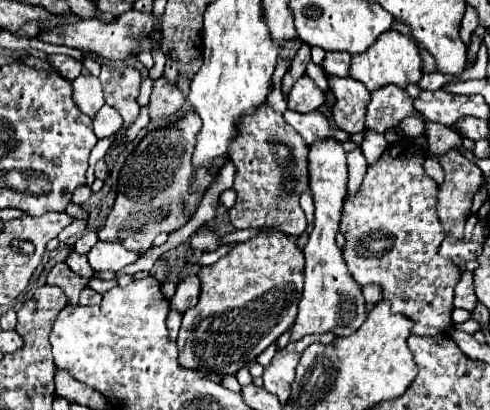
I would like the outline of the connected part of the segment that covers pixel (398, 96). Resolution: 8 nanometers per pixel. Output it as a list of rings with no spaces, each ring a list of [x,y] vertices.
[[[384,85],[384,87],[378,87],[376,91],[370,93],[370,103],[368,103],[368,111],[366,111],[366,129],[372,129],[376,133],[384,133],[384,131],[396,127],[404,117],[424,119],[424,115],[420,115],[414,109],[414,101],[406,93],[406,89],[396,87],[396,85]]]

